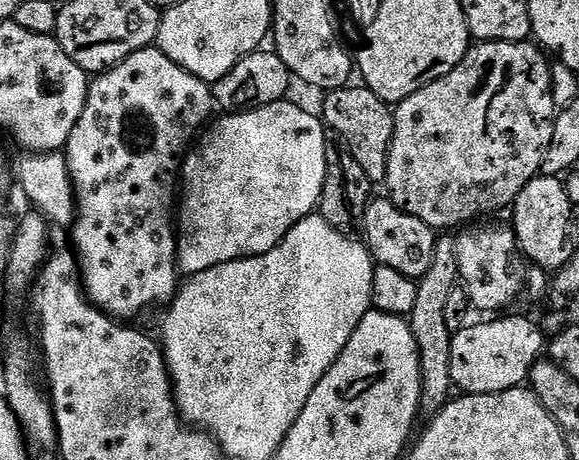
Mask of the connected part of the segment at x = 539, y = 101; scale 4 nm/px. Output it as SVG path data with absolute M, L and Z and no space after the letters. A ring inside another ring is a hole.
M532 41L470 45L464 60L450 74L396 103L384 181L389 186L388 197L434 232L453 232L456 226L484 219L484 214L508 211L526 184L541 174L557 112L551 96L551 62L540 45Z

